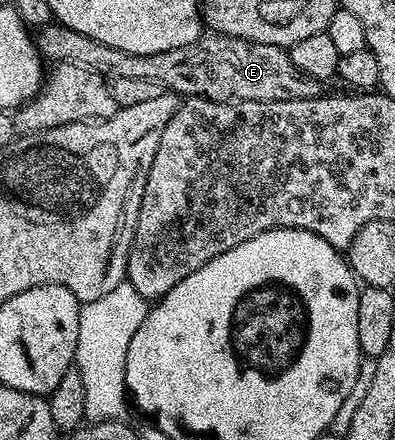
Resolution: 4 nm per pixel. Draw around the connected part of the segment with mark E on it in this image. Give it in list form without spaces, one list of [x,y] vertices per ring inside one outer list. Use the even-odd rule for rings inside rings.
[[[52,21],[42,28],[37,35],[39,54],[52,64],[72,63],[78,67],[93,69],[104,79],[110,81],[117,77],[134,77],[145,81],[157,81],[168,92],[178,93],[183,97],[202,97],[220,101],[237,99],[260,99],[261,101],[285,101],[286,99],[312,99],[324,94],[325,87],[320,80],[314,79],[309,73],[301,73],[297,65],[293,65],[290,50],[277,45],[264,43],[248,43],[246,39],[234,39],[218,33],[204,33],[197,41],[189,45],[181,45],[177,49],[169,49],[165,53],[152,55],[134,55],[121,49],[113,49],[113,45],[105,45],[101,41],[93,41],[93,37],[85,33],[75,32],[58,21]]]

